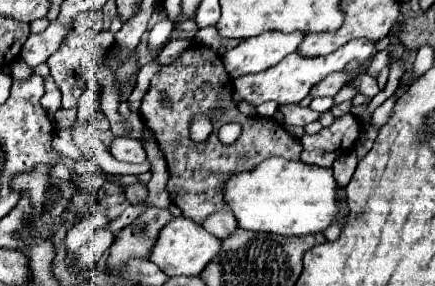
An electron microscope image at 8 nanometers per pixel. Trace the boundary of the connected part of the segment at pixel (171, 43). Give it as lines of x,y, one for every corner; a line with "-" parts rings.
187,39
169,40
156,59
162,66
169,65
190,46
191,42

